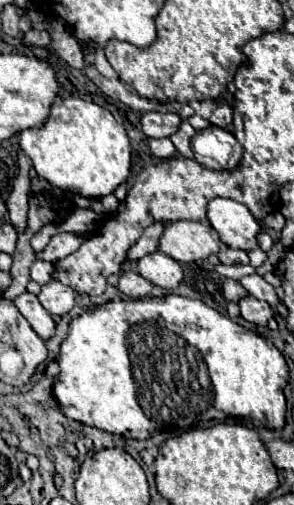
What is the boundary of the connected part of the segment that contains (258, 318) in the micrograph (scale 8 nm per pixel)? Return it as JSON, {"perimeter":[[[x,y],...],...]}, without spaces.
{"perimeter":[[[252,295],[244,297],[238,305],[240,305],[240,315],[246,321],[254,323],[254,325],[266,325],[272,319],[272,315],[274,315],[272,309],[270,309],[270,305],[266,301],[258,301]]]}

